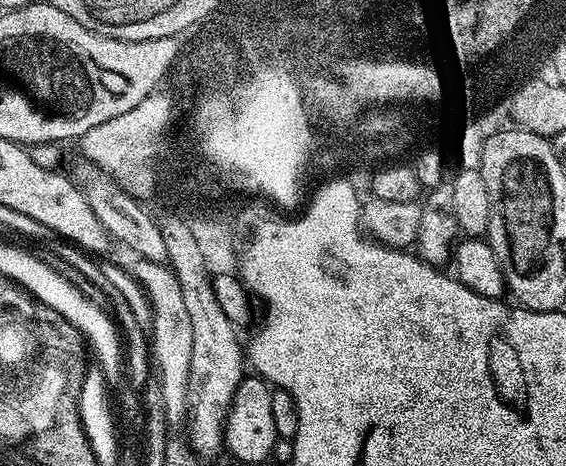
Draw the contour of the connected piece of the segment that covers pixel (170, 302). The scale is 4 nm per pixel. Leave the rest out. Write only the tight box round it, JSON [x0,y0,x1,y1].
[112,246,192,429]

